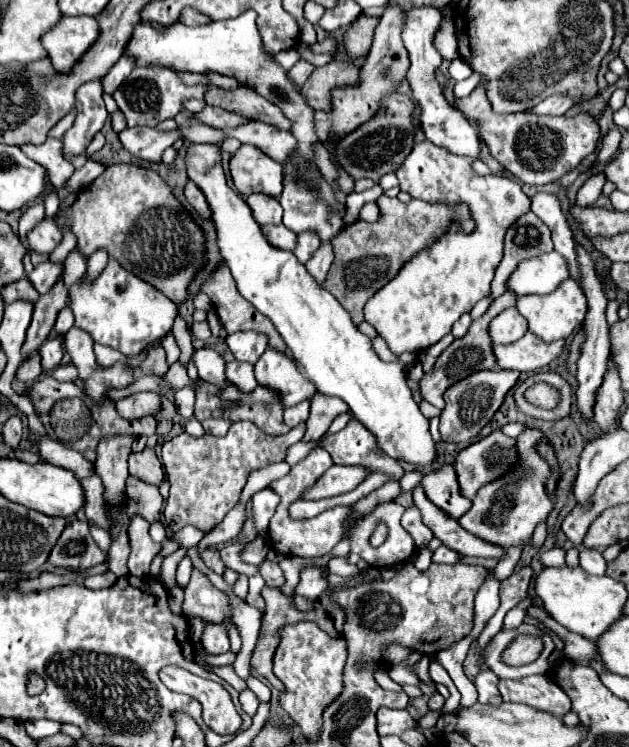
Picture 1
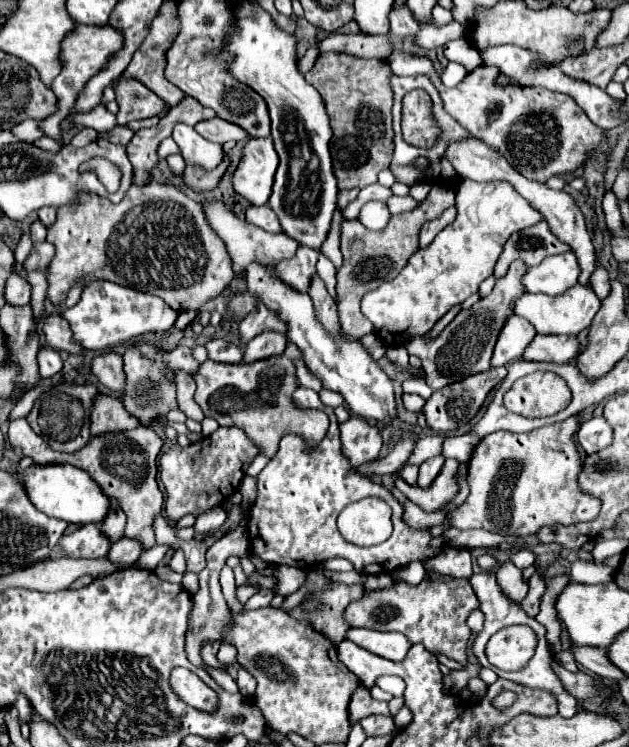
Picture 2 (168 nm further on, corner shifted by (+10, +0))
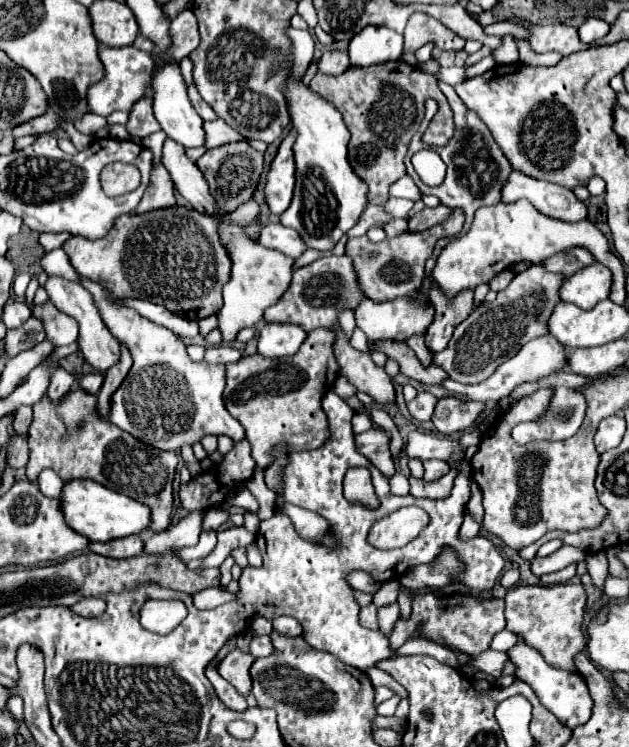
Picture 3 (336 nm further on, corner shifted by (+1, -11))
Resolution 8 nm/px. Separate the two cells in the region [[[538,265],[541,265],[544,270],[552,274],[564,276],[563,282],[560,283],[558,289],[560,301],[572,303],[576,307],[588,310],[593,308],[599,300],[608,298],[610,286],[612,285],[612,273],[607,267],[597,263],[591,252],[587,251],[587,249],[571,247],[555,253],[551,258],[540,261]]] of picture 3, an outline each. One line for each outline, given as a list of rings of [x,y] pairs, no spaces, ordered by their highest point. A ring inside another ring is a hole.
[[[571,247],[555,253],[551,258],[540,261],[538,265],[552,274],[569,276],[592,263],[596,263],[596,261],[590,251],[580,247]]]
[[[596,262],[583,267],[573,275],[564,276],[558,295],[560,301],[588,310],[593,308],[599,300],[608,298],[611,285],[611,271]]]

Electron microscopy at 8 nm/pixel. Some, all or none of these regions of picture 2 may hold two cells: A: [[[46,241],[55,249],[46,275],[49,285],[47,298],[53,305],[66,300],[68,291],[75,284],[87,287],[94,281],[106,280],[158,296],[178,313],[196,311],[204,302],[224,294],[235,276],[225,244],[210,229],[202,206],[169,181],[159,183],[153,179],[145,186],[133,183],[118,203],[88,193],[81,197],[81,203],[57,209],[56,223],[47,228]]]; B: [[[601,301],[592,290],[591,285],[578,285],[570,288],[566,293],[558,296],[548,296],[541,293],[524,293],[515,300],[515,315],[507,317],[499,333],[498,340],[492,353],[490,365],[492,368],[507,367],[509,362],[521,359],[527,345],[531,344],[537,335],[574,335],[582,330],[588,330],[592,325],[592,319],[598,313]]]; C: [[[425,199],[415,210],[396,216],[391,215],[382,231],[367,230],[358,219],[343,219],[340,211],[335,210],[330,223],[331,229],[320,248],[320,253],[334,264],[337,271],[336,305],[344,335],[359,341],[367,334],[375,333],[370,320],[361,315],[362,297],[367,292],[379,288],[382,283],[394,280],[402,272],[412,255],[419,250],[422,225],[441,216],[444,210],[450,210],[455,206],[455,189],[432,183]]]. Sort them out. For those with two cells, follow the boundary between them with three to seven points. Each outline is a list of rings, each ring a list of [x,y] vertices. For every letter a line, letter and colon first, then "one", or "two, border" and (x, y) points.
A: one
B: two, border (515, 315), (521, 315), (534, 328), (537, 334)
C: two, border (344, 219), (339, 228), (339, 249), (343, 260), (337, 272)

